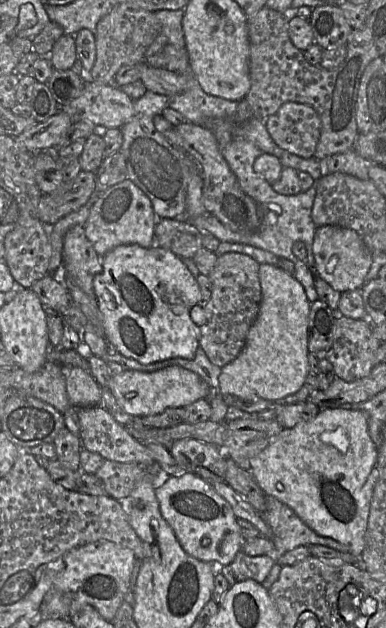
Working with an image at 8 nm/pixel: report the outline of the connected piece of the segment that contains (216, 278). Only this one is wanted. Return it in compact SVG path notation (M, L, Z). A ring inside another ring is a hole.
M226 252L220 255L208 276L212 284L210 300L204 304L204 324L200 326L199 345L210 362L220 368L234 361L243 350L262 301L260 264L252 257Z

